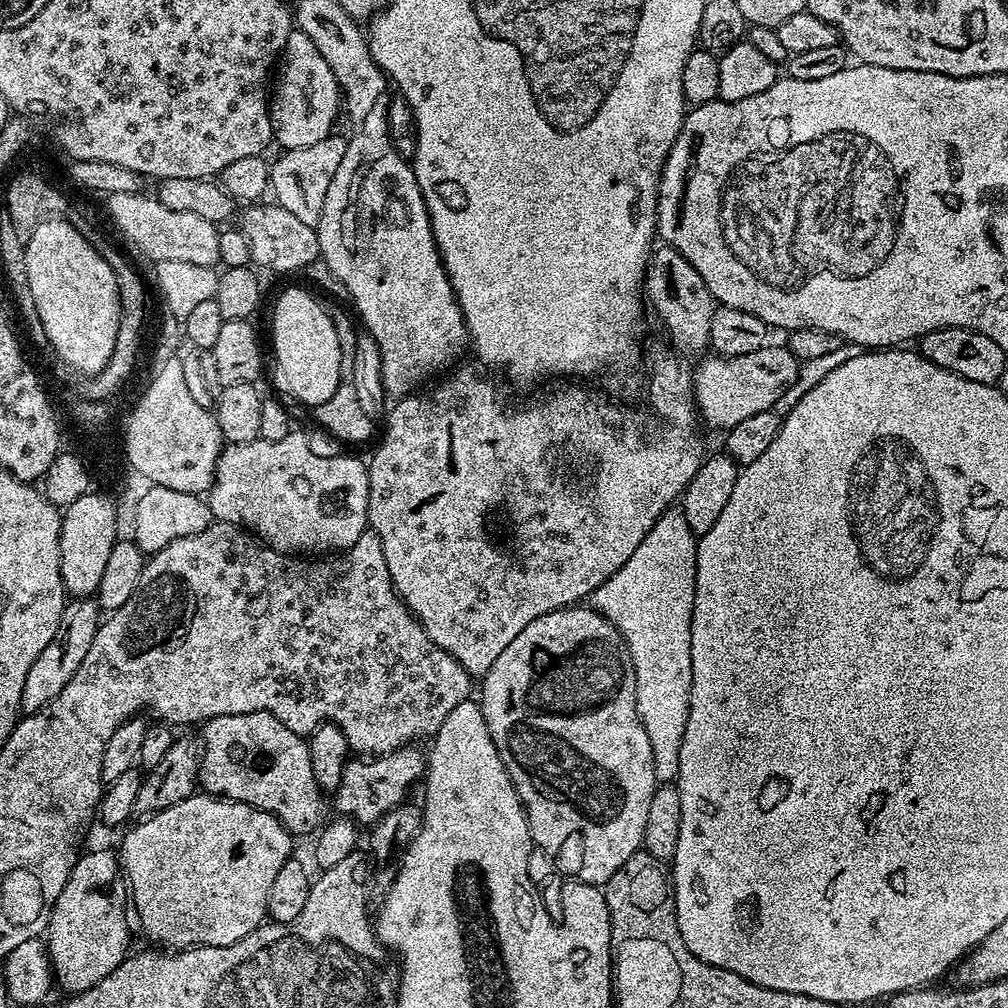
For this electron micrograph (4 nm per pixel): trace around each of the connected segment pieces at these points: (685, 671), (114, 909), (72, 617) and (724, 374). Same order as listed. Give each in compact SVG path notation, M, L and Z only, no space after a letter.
M673 506L654 522L654 526L646 534L646 538L642 538L642 542L638 546L638 550L634 550L634 554L630 554L630 558L622 565L614 574L610 574L610 578L606 578L606 582L602 582L602 586L595 588L590 597L591 607L595 608L600 615L606 617L612 625L622 634L622 638L628 647L628 653L632 656L632 665L634 666L634 674L636 675L636 709L640 715L642 726L646 730L646 738L650 738L650 750L654 754L654 774L657 781L672 782L675 781L678 774L678 754L682 750L682 738L686 730L686 722L688 721L688 694L692 686L692 659L690 658L690 626L692 625L692 611L694 610L694 594L696 593L696 545L698 538L690 530L690 526L686 522L686 514L683 507Z
M88 852L79 857L72 867L70 878L66 878L66 886L62 894L58 894L58 902L52 907L52 917L48 920L46 943L51 970L58 984L65 988L65 993L75 994L90 990L106 974L110 974L129 955L128 948L128 916L124 913L126 900L116 896L116 876L118 880L118 856L112 852Z
M72 598L65 603L58 622L58 634L54 634L50 646L46 646L46 650L34 658L34 666L30 666L30 674L26 674L22 701L25 713L36 712L49 704L60 693L62 686L74 678L74 670L82 666L82 658L86 658L86 650L90 650L90 642L94 642L94 634L100 629L101 623L102 609L95 599Z
M765 346L751 356L717 356L708 354L692 376L692 392L698 416L712 428L727 430L750 414L773 411L780 403L780 396L794 382L798 361L786 346Z

